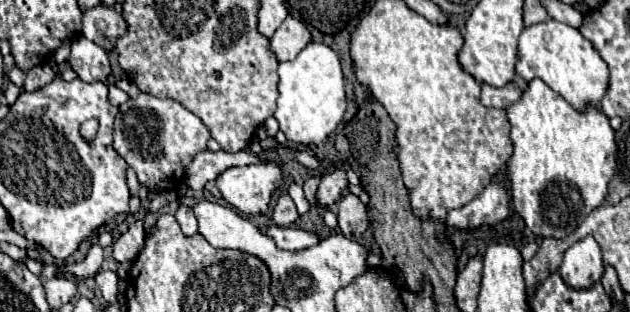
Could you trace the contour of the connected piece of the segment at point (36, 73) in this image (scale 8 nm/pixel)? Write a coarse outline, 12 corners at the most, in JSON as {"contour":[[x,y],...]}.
{"contour":[[48,64],[34,66],[26,72],[22,90],[34,90],[56,78]]}

